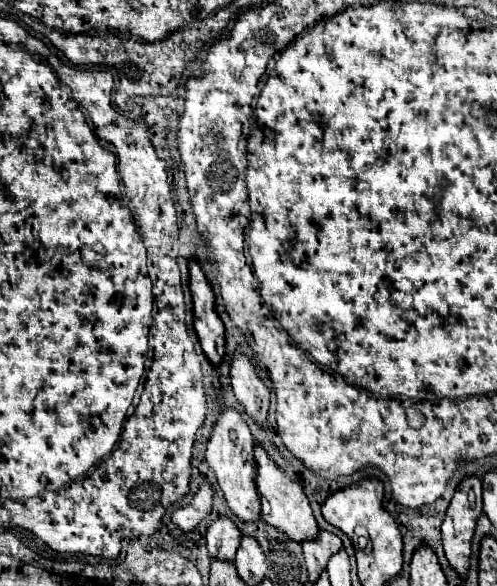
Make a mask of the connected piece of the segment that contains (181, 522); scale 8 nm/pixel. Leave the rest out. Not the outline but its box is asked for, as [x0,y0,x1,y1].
[172,480,212,530]

